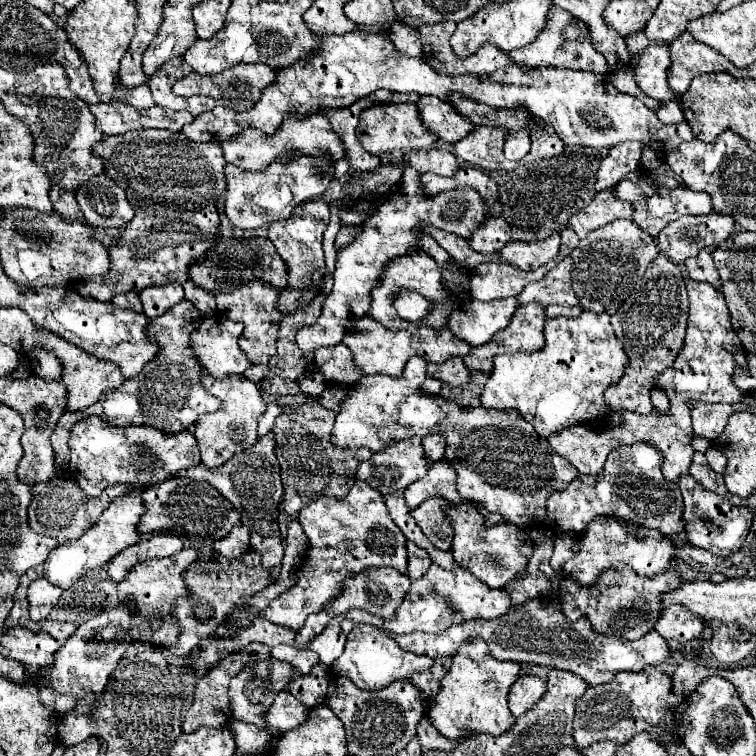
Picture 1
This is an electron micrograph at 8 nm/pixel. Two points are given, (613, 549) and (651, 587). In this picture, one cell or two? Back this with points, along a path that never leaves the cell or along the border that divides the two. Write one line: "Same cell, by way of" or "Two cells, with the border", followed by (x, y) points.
Two cells, with the border (592, 584), (596, 583), (596, 578), (604, 570), (621, 567), (621, 565), (628, 565), (640, 576), (647, 577), (660, 575), (662, 572), (674, 569)

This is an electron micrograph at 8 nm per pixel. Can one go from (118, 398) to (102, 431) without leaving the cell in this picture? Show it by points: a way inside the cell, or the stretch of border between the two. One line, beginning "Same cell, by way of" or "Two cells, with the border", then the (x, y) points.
Two cells, with the border (70, 454), (68, 442), (72, 428), (80, 420), (84, 420), (84, 418), (99, 416), (104, 422), (119, 427), (131, 425), (149, 427)

